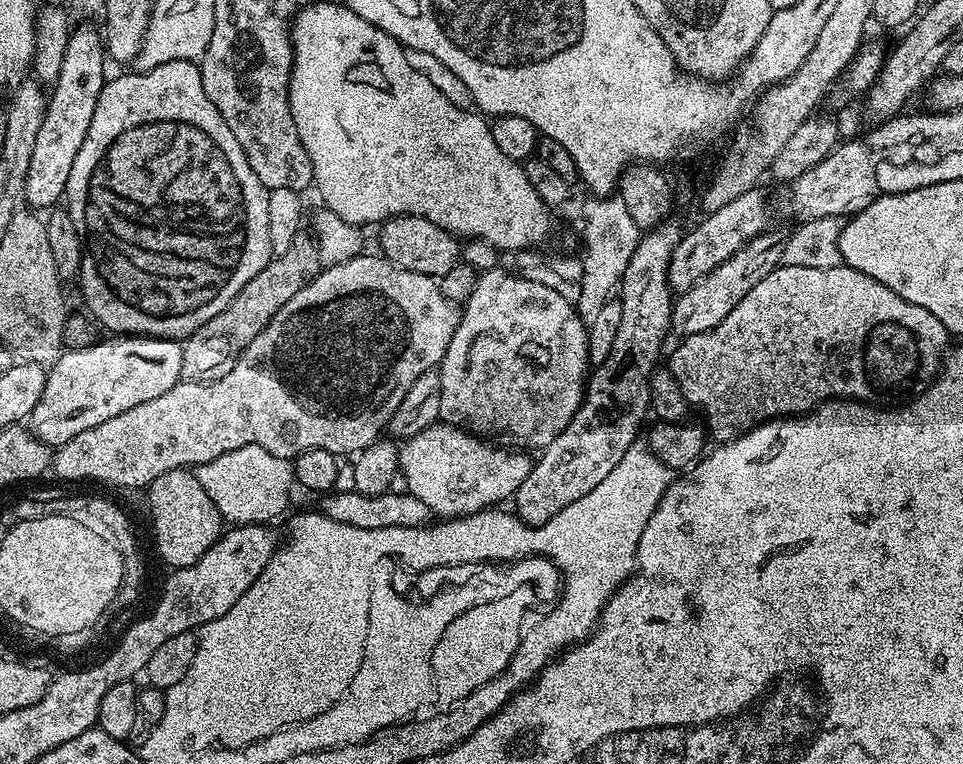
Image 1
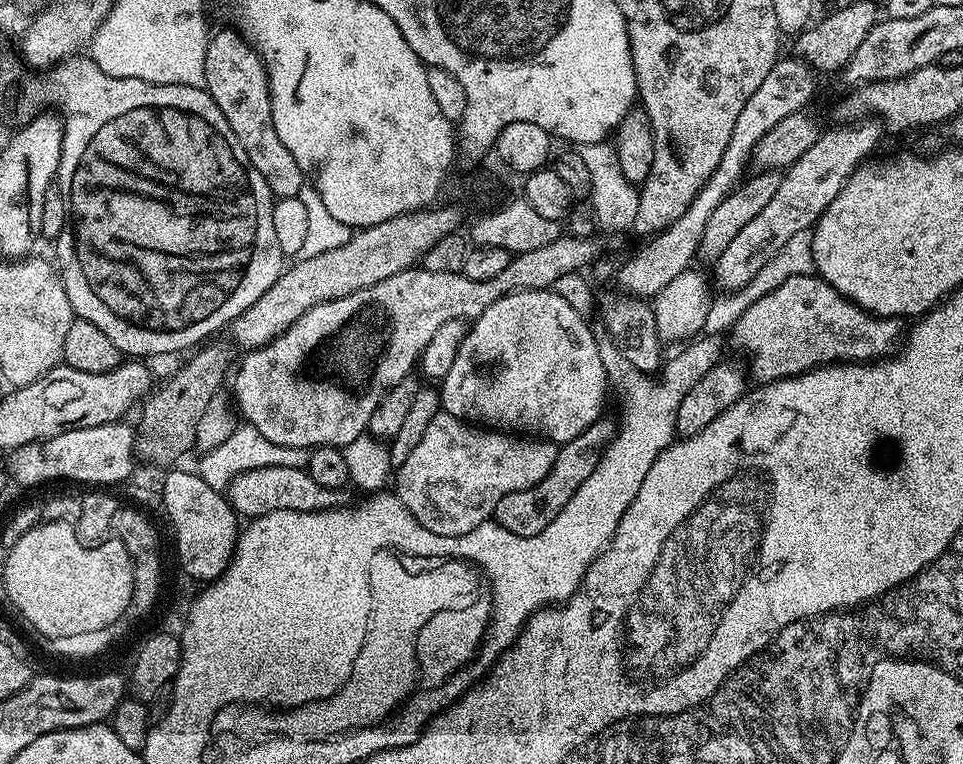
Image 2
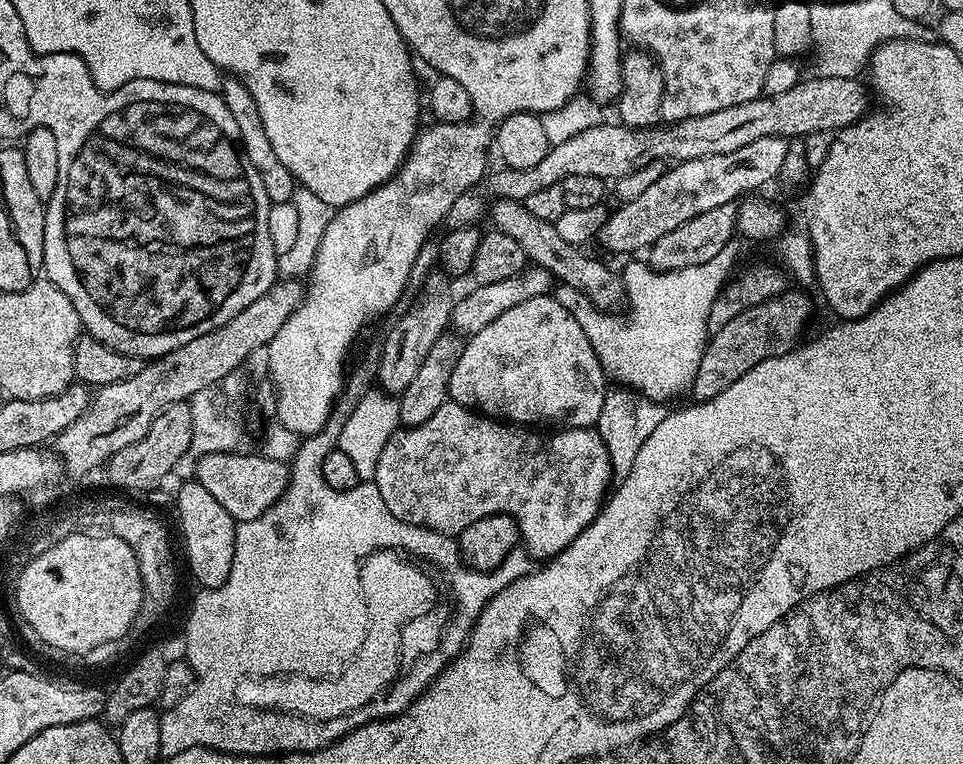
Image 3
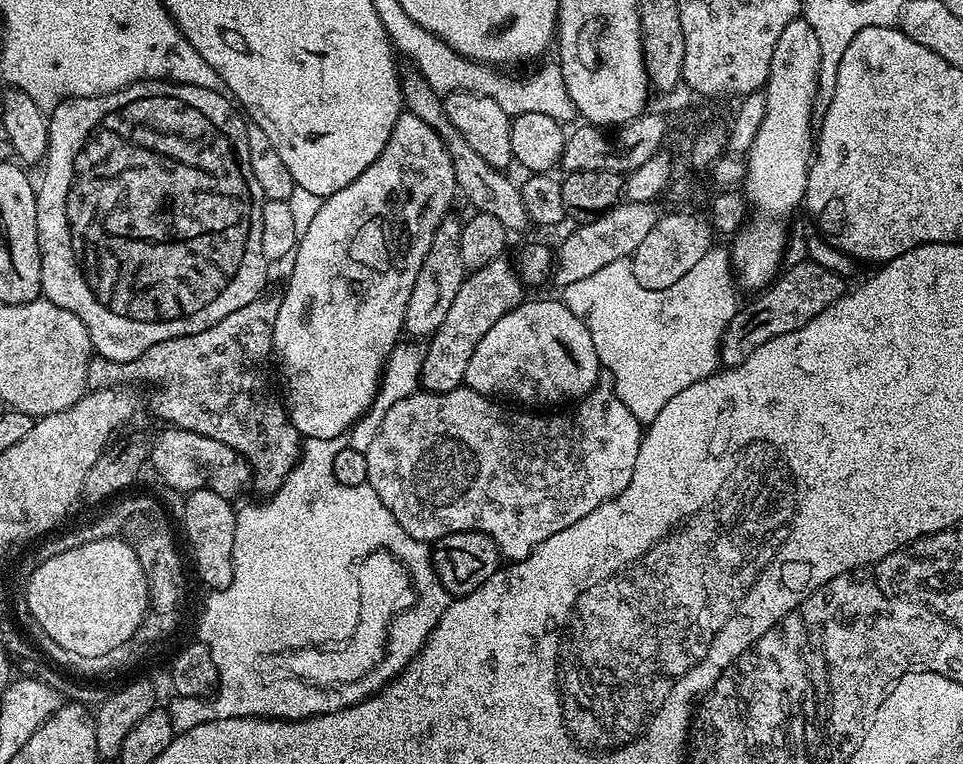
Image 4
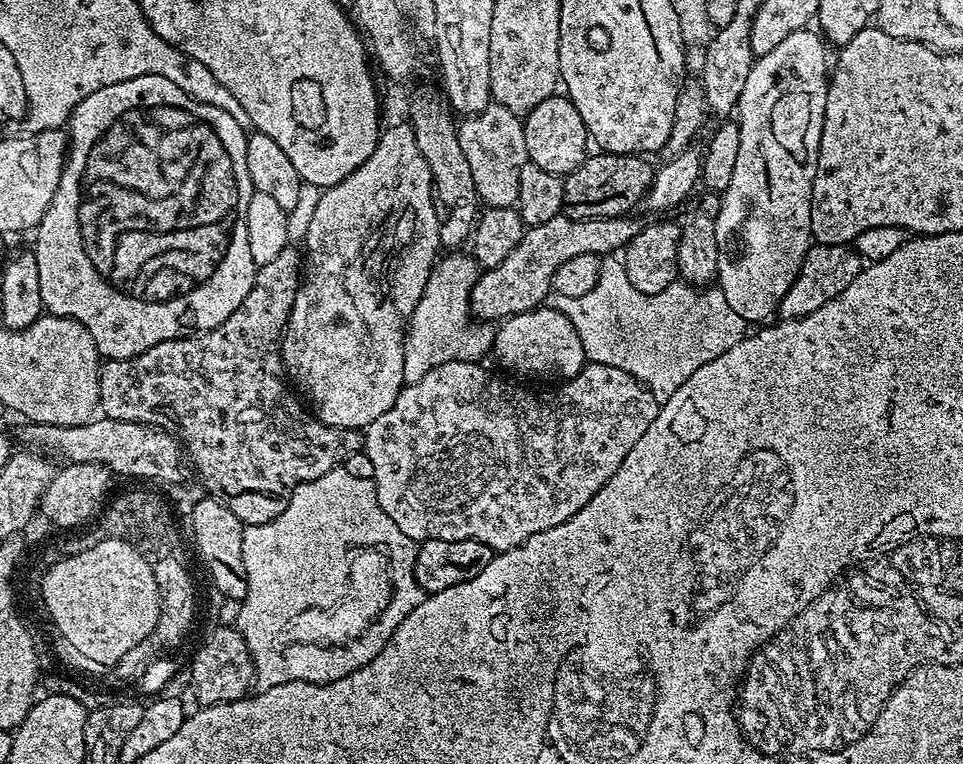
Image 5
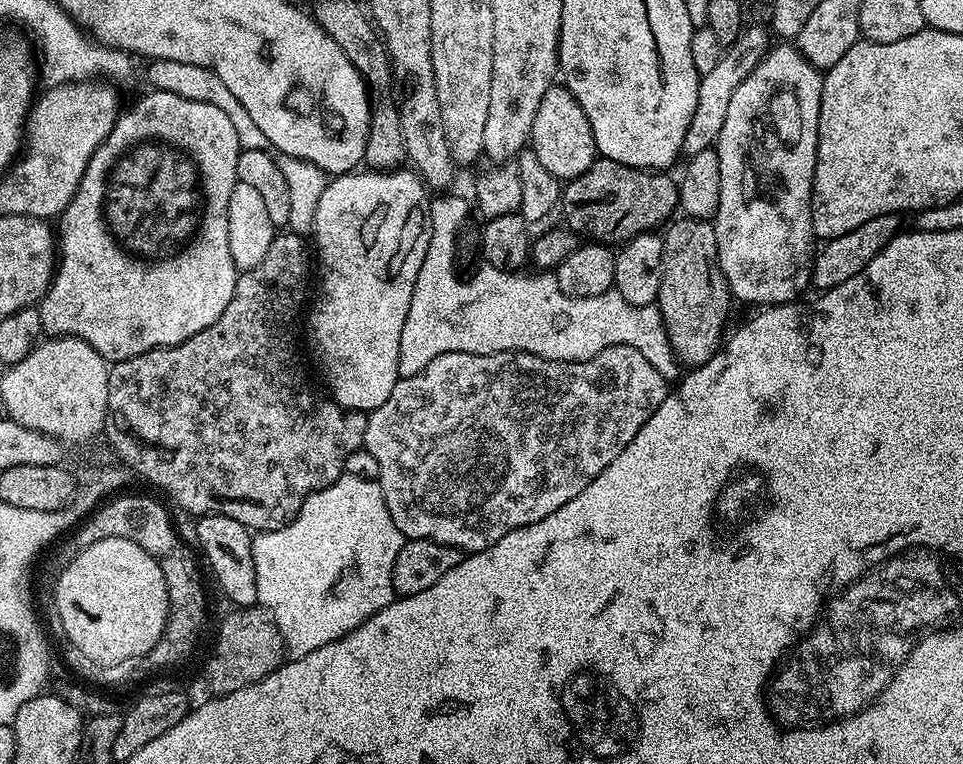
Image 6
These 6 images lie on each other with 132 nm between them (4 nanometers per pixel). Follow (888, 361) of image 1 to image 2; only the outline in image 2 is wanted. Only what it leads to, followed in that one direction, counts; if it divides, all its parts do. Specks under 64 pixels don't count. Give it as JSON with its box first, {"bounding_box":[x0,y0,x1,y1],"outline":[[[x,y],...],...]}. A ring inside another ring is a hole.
{"bounding_box":[730,274,902,384],"outline":[[[811,274],[809,276],[794,276],[782,282],[780,286],[766,294],[765,297],[759,298],[754,302],[740,318],[736,324],[730,329],[732,340],[748,355],[748,360],[752,363],[752,372],[750,368],[750,376],[753,381],[761,384],[768,384],[771,380],[784,380],[788,376],[797,376],[803,372],[808,372],[811,368],[819,368],[821,364],[839,364],[841,362],[871,362],[879,358],[885,357],[887,354],[893,353],[897,345],[902,340],[902,328],[900,332],[901,321],[890,316],[876,316],[873,312],[867,312],[864,308],[859,308],[853,300],[847,300],[842,294],[838,294],[838,290],[834,290],[834,286],[830,286],[825,280],[819,276]]]}

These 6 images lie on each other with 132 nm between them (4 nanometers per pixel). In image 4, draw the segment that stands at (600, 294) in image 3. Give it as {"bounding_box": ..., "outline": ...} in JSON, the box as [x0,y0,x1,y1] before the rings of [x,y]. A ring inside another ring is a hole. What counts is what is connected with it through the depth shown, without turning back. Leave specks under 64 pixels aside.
{"bounding_box":[400,71,530,230],"outline":[[[409,71],[403,73],[400,81],[400,93],[404,95],[404,108],[412,111],[424,123],[421,125],[425,129],[437,132],[444,140],[446,150],[454,162],[454,178],[459,195],[465,196],[473,204],[476,212],[485,212],[493,218],[498,218],[498,222],[502,222],[502,226],[506,229],[515,230],[515,228],[529,227],[530,221],[526,214],[526,206],[522,206],[522,194],[517,181],[514,182],[510,177],[504,176],[508,174],[490,166],[490,162],[486,162],[486,158],[482,158],[482,154],[475,152],[470,146],[470,142],[466,142],[466,138],[462,138],[462,134],[458,134],[458,130],[452,125],[450,118],[446,118],[442,96],[431,89],[426,78],[420,76],[418,71]]]}

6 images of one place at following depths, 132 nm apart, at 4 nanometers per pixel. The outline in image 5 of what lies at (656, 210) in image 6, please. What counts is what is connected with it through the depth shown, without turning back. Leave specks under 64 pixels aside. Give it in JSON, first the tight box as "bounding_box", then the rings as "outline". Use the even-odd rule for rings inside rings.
{"bounding_box":[563,150,653,219],"outline":[[[603,150],[595,154],[585,156],[584,161],[571,174],[563,177],[563,215],[574,219],[610,219],[613,216],[627,216],[639,209],[652,184],[653,165],[648,165],[644,161],[647,159],[640,154],[631,156]]]}

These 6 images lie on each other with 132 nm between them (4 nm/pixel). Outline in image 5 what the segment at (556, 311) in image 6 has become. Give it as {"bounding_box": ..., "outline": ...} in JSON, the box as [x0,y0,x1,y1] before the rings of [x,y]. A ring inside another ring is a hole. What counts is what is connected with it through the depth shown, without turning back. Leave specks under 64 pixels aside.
{"bounding_box":[402,250,750,402],"outline":[[[452,250],[441,255],[432,268],[430,278],[426,282],[426,290],[422,290],[422,298],[418,298],[418,306],[414,306],[408,327],[404,329],[404,353],[402,354],[402,374],[407,383],[418,382],[434,366],[442,366],[451,360],[479,361],[480,356],[488,356],[492,351],[494,328],[488,322],[474,322],[470,315],[469,300],[471,290],[478,277],[478,265],[471,255],[463,251]],[[620,258],[601,259],[598,282],[582,298],[553,295],[550,304],[570,320],[591,363],[626,370],[657,402],[669,400],[698,366],[706,366],[730,346],[738,346],[750,328],[749,321],[738,318],[726,303],[719,286],[697,291],[689,283],[677,282],[658,294],[642,294],[630,286]]]}

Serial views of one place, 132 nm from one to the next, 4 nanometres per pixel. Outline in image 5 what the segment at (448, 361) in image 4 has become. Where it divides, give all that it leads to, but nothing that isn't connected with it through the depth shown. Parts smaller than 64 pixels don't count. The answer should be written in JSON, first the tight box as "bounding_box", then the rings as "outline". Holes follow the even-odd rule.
{"bounding_box":[469,212,655,322],"outline":[[[649,212],[613,216],[610,219],[574,219],[561,214],[539,226],[527,227],[517,246],[510,250],[506,258],[477,277],[471,290],[469,309],[477,319],[486,322],[529,312],[549,297],[553,274],[567,259],[583,254],[596,254],[601,258],[613,255],[626,248],[635,235],[655,223],[655,220],[655,215]]]}

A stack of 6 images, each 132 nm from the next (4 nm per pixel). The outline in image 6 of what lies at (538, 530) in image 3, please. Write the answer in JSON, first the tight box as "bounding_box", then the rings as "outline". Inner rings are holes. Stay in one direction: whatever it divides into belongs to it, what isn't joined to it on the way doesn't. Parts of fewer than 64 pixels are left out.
{"bounding_box":[364,346,670,553],"outline":[[[610,346],[603,348],[594,358],[578,362],[562,362],[561,360],[543,360],[532,352],[495,352],[494,354],[462,354],[451,352],[434,358],[421,372],[397,380],[394,390],[390,390],[390,398],[382,402],[372,412],[367,413],[368,425],[364,435],[364,447],[374,454],[378,462],[380,489],[386,498],[386,506],[390,518],[394,518],[394,526],[409,540],[433,540],[446,546],[454,546],[461,553],[480,552],[486,546],[498,542],[510,530],[518,530],[522,526],[530,526],[530,522],[538,522],[546,518],[546,514],[554,514],[558,506],[566,506],[570,498],[578,498],[630,442],[634,442],[634,434],[642,430],[645,422],[662,406],[662,402],[670,391],[669,381],[665,380],[634,346]]]}

